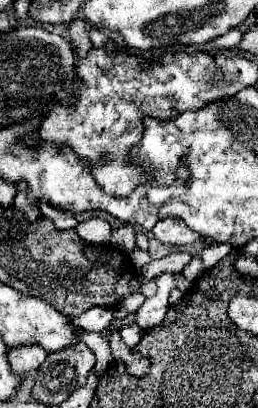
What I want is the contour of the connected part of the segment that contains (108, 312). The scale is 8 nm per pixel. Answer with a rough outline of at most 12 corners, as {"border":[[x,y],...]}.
{"border":[[91,308],[69,322],[77,330],[101,332],[113,320],[111,308]]}

